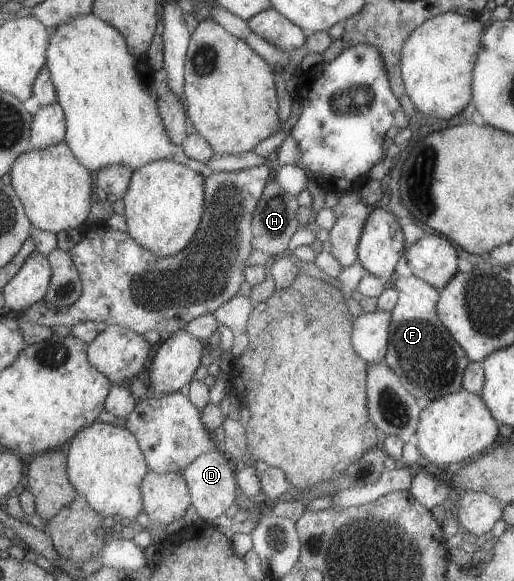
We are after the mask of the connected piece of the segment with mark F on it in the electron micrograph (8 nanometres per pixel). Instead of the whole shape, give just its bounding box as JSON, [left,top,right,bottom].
[384,275,469,403]

